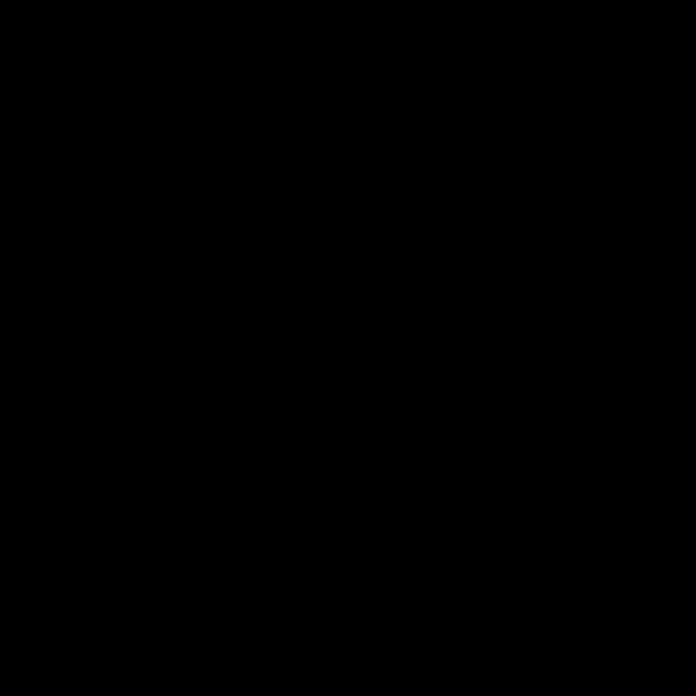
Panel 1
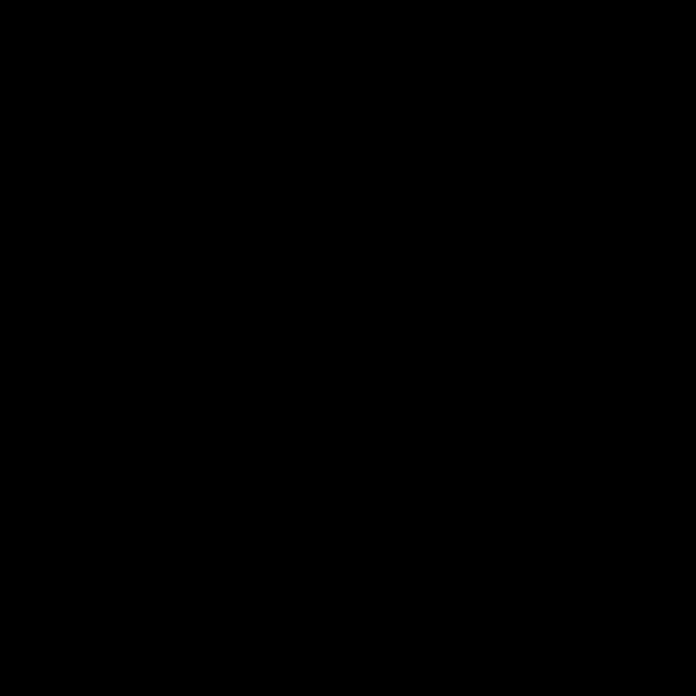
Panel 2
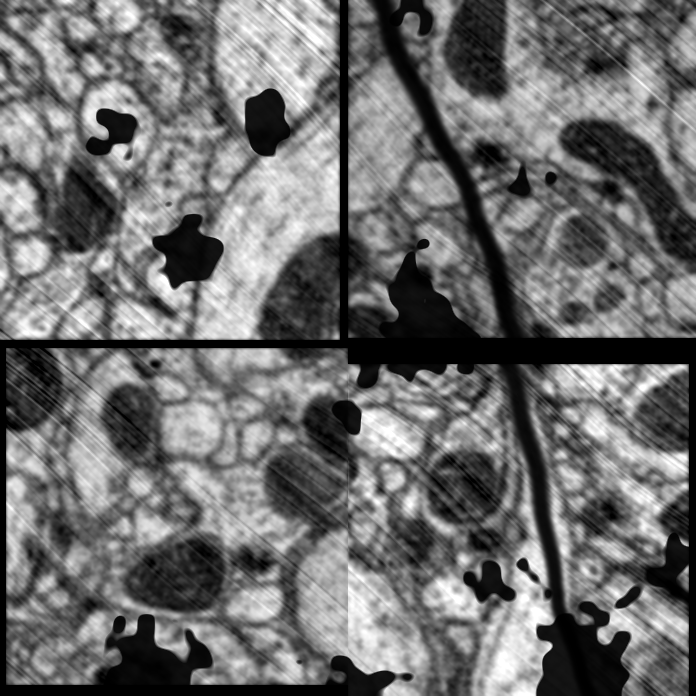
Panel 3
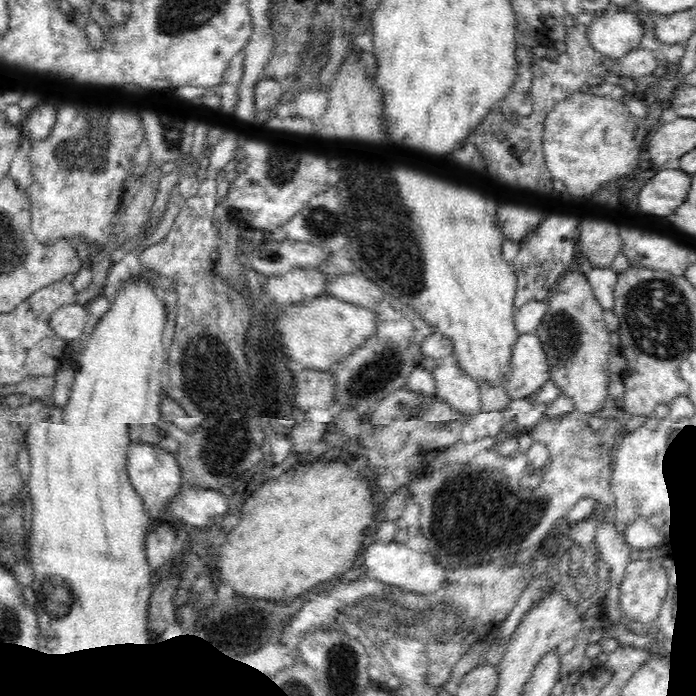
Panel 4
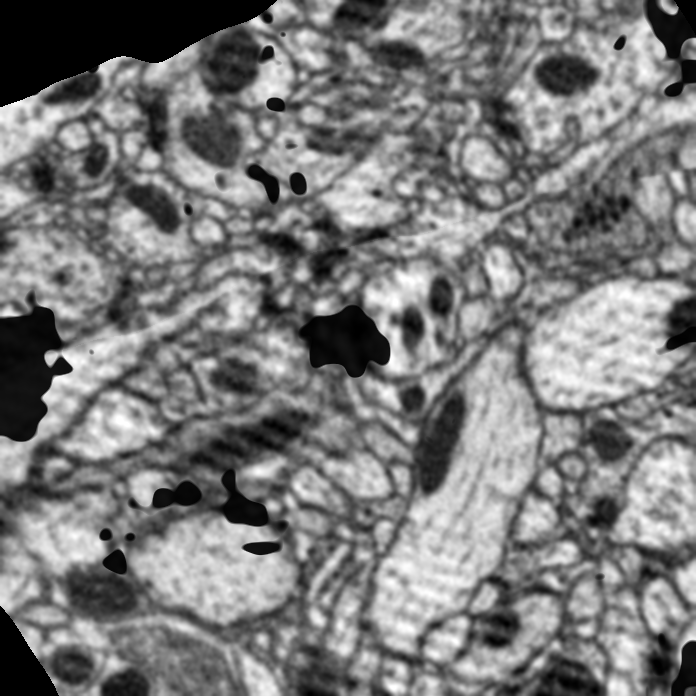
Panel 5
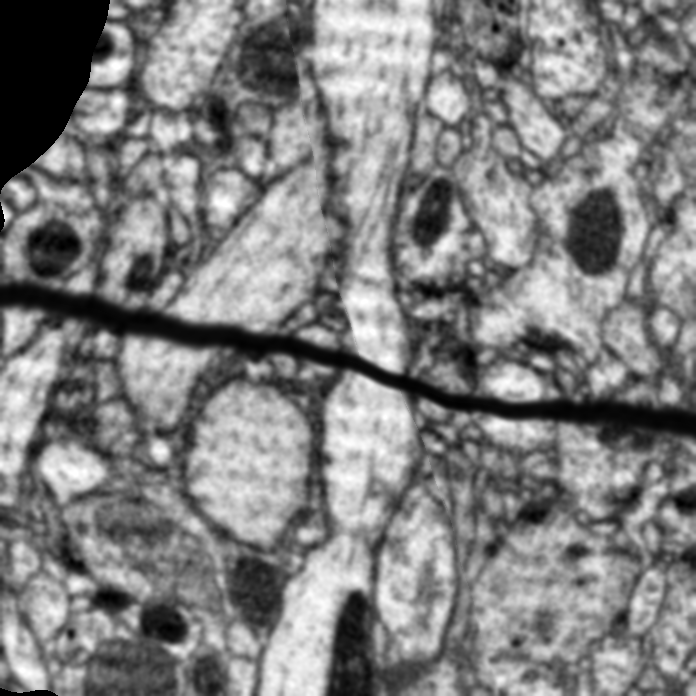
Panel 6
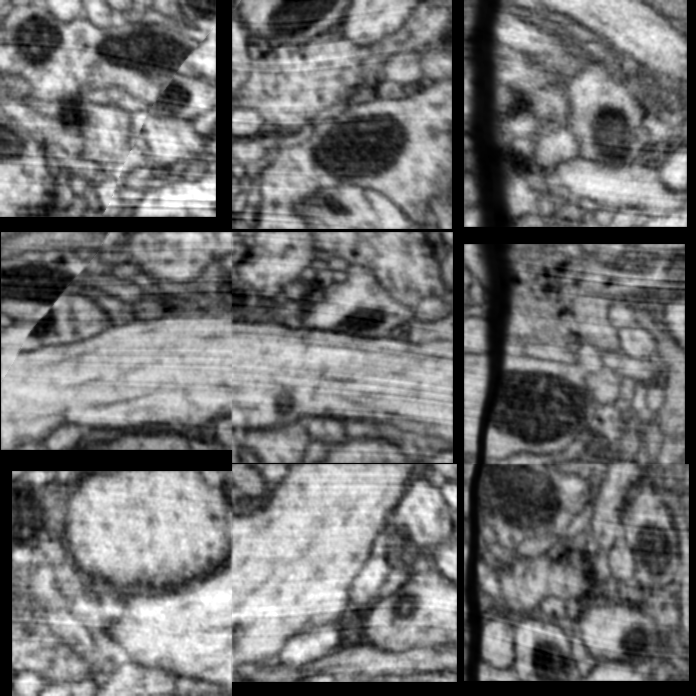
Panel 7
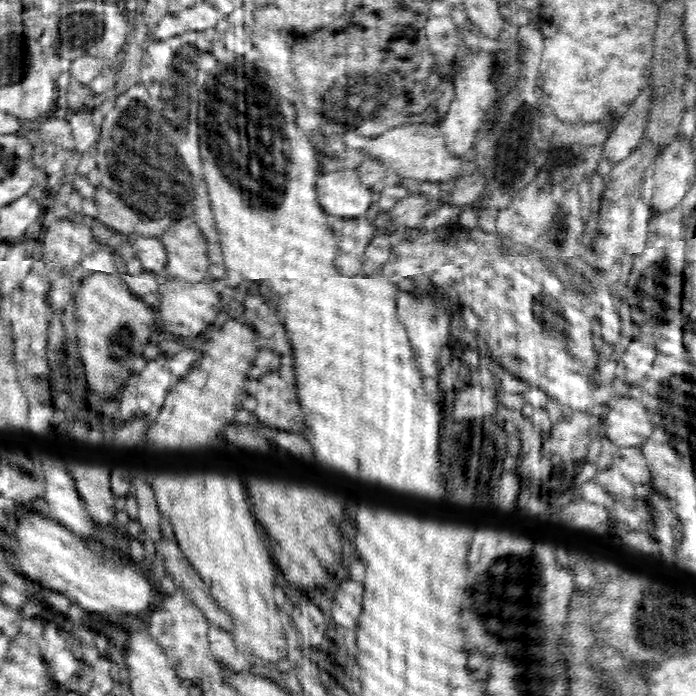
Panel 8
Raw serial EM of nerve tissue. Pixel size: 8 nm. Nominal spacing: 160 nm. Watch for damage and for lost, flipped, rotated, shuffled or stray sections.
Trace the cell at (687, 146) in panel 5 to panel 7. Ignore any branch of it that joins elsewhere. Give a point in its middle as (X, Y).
(589, 313)

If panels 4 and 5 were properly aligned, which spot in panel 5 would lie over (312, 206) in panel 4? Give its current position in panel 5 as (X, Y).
(416, 379)

